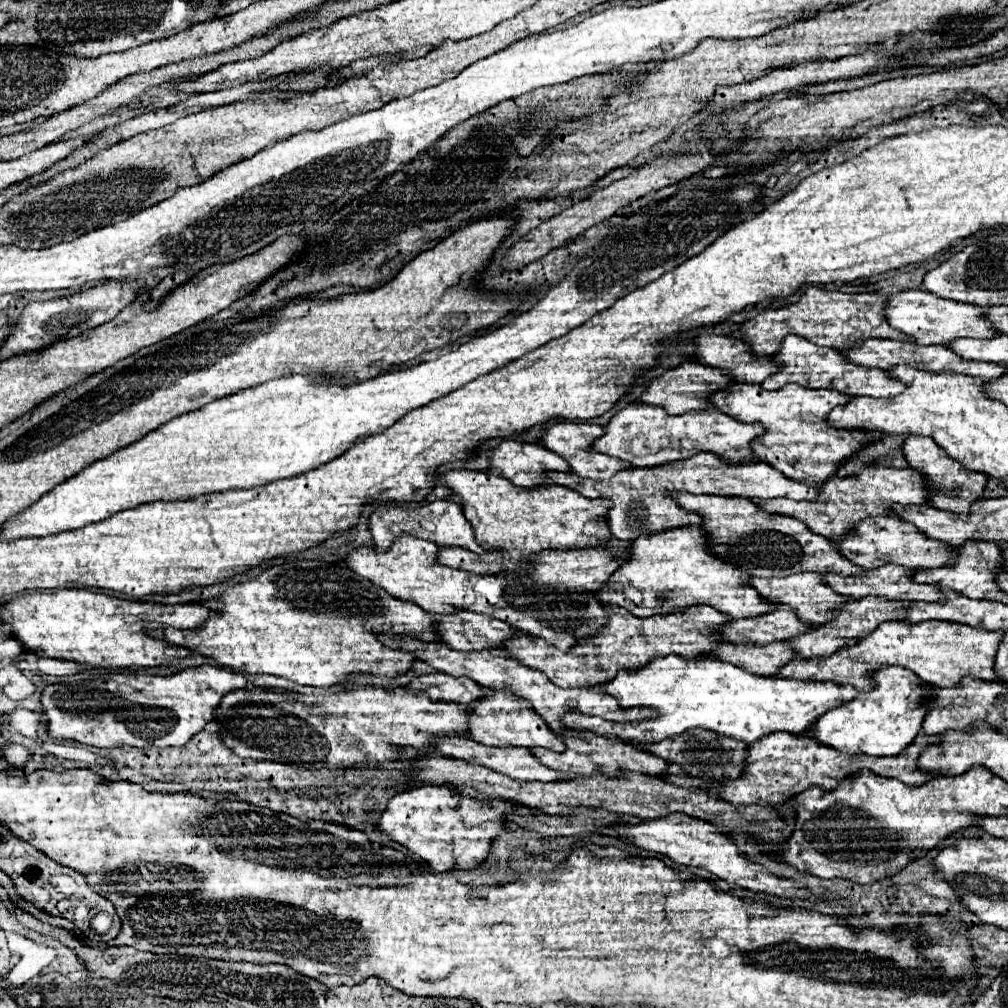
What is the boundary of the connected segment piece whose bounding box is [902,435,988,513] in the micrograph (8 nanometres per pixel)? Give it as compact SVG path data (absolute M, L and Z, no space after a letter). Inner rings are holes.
M910 435L904 443L904 455L908 455L908 463L912 469L916 469L918 473L924 475L924 479L928 481L928 485L932 485L932 489L936 489L936 497L932 497L930 505L938 507L938 509L948 509L952 513L968 513L972 503L982 499L982 493L986 489L988 477L976 471L968 471L964 469L958 461L950 459L948 453L938 447L930 437L922 437L922 435ZM948 493L956 493L956 497L948 497Z

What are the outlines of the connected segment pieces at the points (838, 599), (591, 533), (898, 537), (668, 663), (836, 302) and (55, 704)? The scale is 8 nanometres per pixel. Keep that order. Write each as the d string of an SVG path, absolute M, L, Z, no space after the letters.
M796 573L796 575L790 575L790 577L772 577L772 579L752 579L752 585L758 589L758 593L772 601L772 603L784 603L784 605L790 605L798 617L802 621L808 621L808 623L814 623L814 625L822 625L822 623L828 623L832 621L832 615L834 611L840 607L840 605L846 605L848 597L832 591L826 581L824 581L824 575L822 573Z
M448 471L444 479L446 485L464 499L464 515L472 523L476 539L484 545L486 553L474 555L466 549L440 547L438 559L442 565L472 571L478 575L528 571L530 557L544 549L602 547L612 537L606 523L606 514L614 505L604 497L588 499L562 485L524 489L512 485L494 471Z
M870 517L868 521L864 521L864 525L858 525L858 529L850 533L850 537L836 541L836 547L848 561L864 569L878 569L886 563L896 563L908 569L934 569L956 563L956 553L948 543L926 537L912 523L900 521L898 517Z
M660 657L652 661L652 665L640 669L640 673L618 673L614 681L600 689L616 697L622 707L650 707L656 709L658 717L642 723L610 723L600 717L588 717L572 711L564 715L564 723L572 729L640 743L676 737L692 727L710 729L744 743L754 743L756 739L776 731L802 735L812 729L820 715L858 697L858 691L852 685L758 677L716 657L698 657L692 661L684 661L682 657Z
M810 287L798 303L780 307L780 309L766 309L756 315L756 319L746 321L740 325L740 333L744 333L746 343L756 351L756 355L776 355L780 351L780 343L786 335L794 333L800 335L816 345L832 347L838 351L850 349L856 343L866 339L898 339L898 341L912 341L904 337L898 329L888 327L884 307L888 303L886 295L880 293L840 293L840 291L826 291L818 287Z
M202 665L184 669L176 675L122 675L122 673L104 673L92 681L74 681L74 683L56 683L48 685L42 693L42 705L48 717L48 733L58 741L78 741L92 747L172 747L184 745L192 735L200 733L206 723L216 717L216 709L224 695L248 689L248 679L242 673L232 669Z

